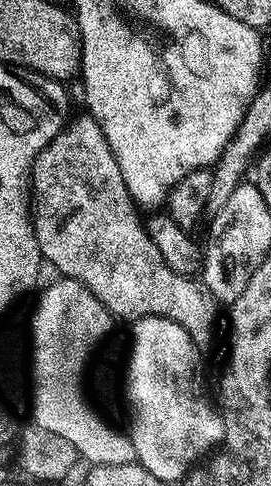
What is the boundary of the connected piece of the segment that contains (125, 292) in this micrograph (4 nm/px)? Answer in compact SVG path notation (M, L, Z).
M89 114L82 115L75 117L72 115L64 123L63 129L51 139L49 146L45 146L45 150L41 150L41 154L37 154L37 158L31 167L31 221L33 222L33 230L37 234L37 246L41 246L44 261L50 267L52 264L59 271L58 275L60 277L74 280L75 283L85 286L85 290L89 290L89 294L93 294L93 298L97 298L97 302L101 302L112 317L119 319L120 316L121 319L127 320L126 322L134 322L150 316L169 318L169 322L177 322L177 326L181 326L181 330L185 330L185 334L189 334L189 338L193 338L193 342L201 354L207 354L207 351L212 348L215 342L219 302L202 279L177 274L168 266L165 258L161 258L161 250L157 250L153 238L147 233L146 223L142 219L139 221L140 209L135 201L131 199L129 190L125 186L125 178L121 178L121 166L117 166L117 158L105 138L101 126L97 126L97 122Z

